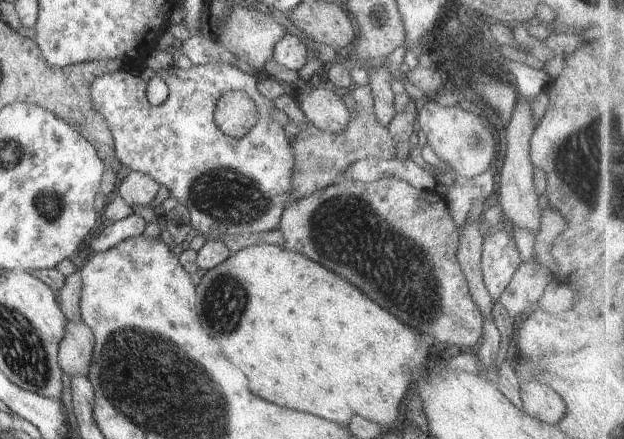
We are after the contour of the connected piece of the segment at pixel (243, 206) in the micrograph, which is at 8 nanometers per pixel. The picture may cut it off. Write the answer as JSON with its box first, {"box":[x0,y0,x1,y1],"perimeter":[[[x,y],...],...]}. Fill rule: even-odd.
{"box":[90,61,296,239],"perimeter":[[[222,61],[193,65],[190,69],[172,65],[160,73],[145,66],[132,65],[130,70],[116,70],[97,77],[91,85],[90,95],[93,106],[112,132],[115,154],[122,165],[130,167],[131,171],[145,173],[158,185],[167,187],[171,197],[188,208],[193,229],[213,239],[220,233],[239,236],[275,231],[288,205],[291,189],[295,187],[296,161],[292,143],[284,134],[284,126],[273,118],[274,101],[259,92],[257,83],[258,76],[246,74]],[[156,75],[165,81],[169,94],[164,103],[152,106],[146,98],[146,87]],[[226,92],[246,92],[257,105],[259,120],[244,137],[233,138],[222,133],[216,125],[215,107]]]}

